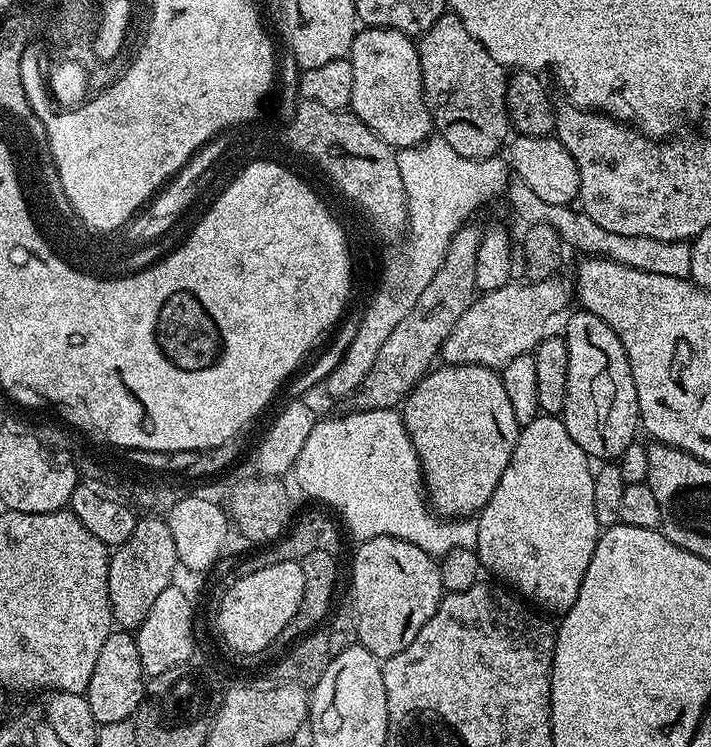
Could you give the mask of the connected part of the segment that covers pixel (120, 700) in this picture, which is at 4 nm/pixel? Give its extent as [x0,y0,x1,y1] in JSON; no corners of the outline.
[86,630,146,725]

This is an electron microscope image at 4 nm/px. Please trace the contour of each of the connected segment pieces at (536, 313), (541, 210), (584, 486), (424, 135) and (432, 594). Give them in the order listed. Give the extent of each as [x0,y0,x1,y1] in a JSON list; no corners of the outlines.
[[439,278,570,370],[504,173,692,279],[474,414,602,614],[350,27,433,150],[350,536,446,661]]

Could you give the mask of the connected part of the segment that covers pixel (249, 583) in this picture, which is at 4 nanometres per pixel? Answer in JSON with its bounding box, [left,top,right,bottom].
[217,560,306,658]

